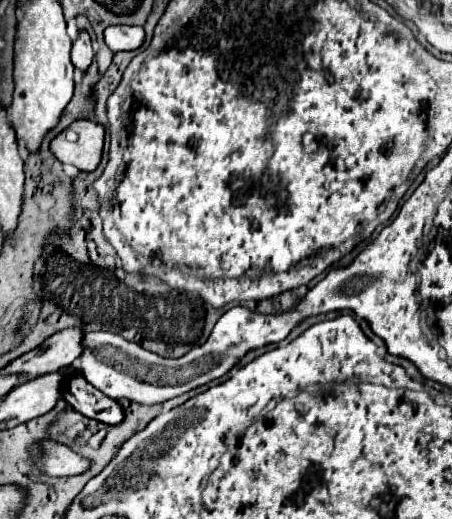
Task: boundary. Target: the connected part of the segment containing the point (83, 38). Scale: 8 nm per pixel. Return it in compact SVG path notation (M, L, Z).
M85 29L79 31L77 39L73 41L73 49L71 49L71 61L79 71L85 71L91 61L93 61L93 47L91 47L91 39L89 33Z

